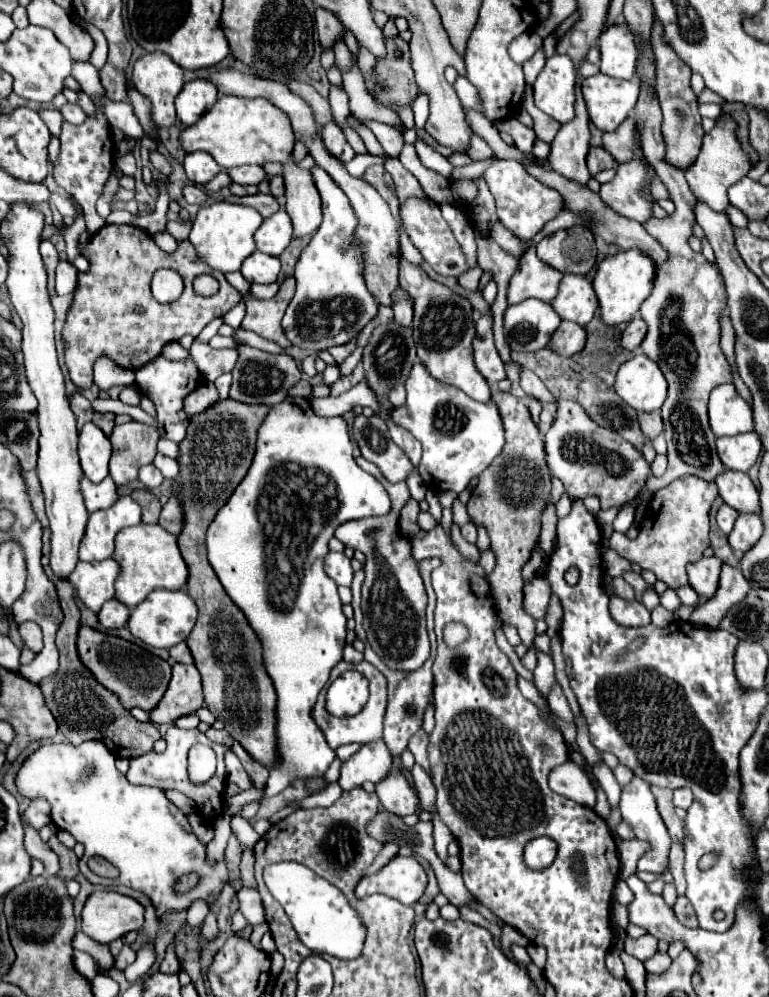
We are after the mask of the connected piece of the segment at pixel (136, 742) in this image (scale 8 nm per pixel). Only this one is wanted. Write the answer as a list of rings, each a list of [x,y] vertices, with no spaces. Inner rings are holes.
[[[58,578],[56,592],[58,592],[60,606],[64,610],[64,622],[60,624],[60,630],[56,634],[56,646],[60,652],[60,668],[50,678],[44,678],[38,686],[44,694],[46,706],[50,708],[52,716],[58,722],[58,728],[64,732],[70,744],[78,746],[86,740],[100,740],[108,746],[108,750],[116,758],[130,760],[130,758],[138,758],[150,752],[154,746],[154,740],[160,740],[160,732],[156,730],[154,724],[142,724],[134,720],[134,716],[120,706],[118,698],[112,692],[104,690],[104,686],[100,686],[96,678],[92,678],[92,674],[82,666],[76,654],[76,632],[80,628],[80,610],[74,602],[74,588],[70,586],[66,578]]]

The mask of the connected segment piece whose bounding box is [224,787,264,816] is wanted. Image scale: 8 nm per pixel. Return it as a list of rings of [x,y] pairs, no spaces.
[[[250,788],[245,791],[241,791],[237,795],[227,798],[224,801],[224,810],[230,812],[230,814],[235,815],[240,812],[242,806],[248,804],[254,800],[260,799],[264,790],[256,790],[255,788]]]

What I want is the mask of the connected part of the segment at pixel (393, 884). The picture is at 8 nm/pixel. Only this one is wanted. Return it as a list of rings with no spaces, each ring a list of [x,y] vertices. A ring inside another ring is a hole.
[[[396,856],[376,874],[364,876],[356,886],[356,896],[362,898],[380,892],[400,900],[404,906],[412,906],[424,894],[426,882],[426,872],[416,858]]]

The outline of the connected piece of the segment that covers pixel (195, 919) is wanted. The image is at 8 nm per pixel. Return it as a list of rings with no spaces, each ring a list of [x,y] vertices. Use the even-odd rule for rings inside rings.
[[[194,900],[192,906],[188,908],[186,922],[188,922],[190,926],[196,926],[196,924],[200,924],[200,922],[206,918],[206,914],[208,914],[208,904],[206,904],[204,900]]]

